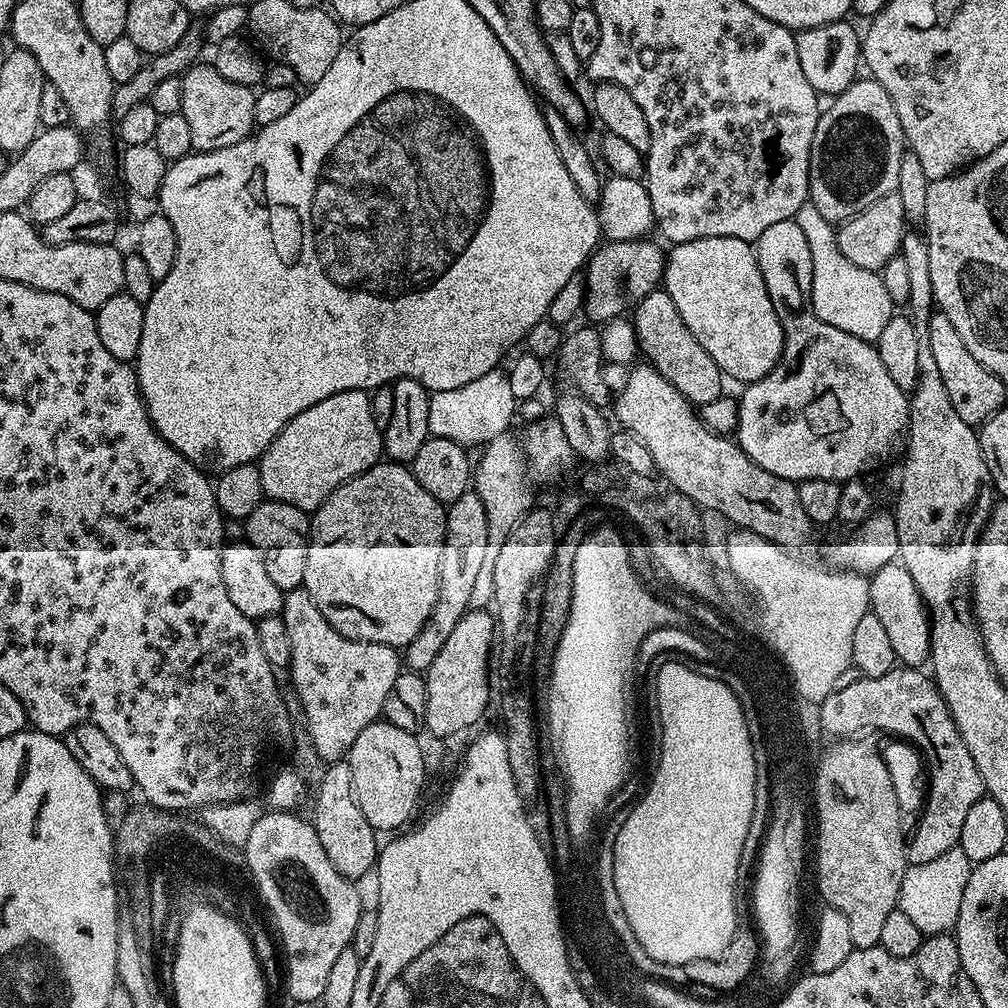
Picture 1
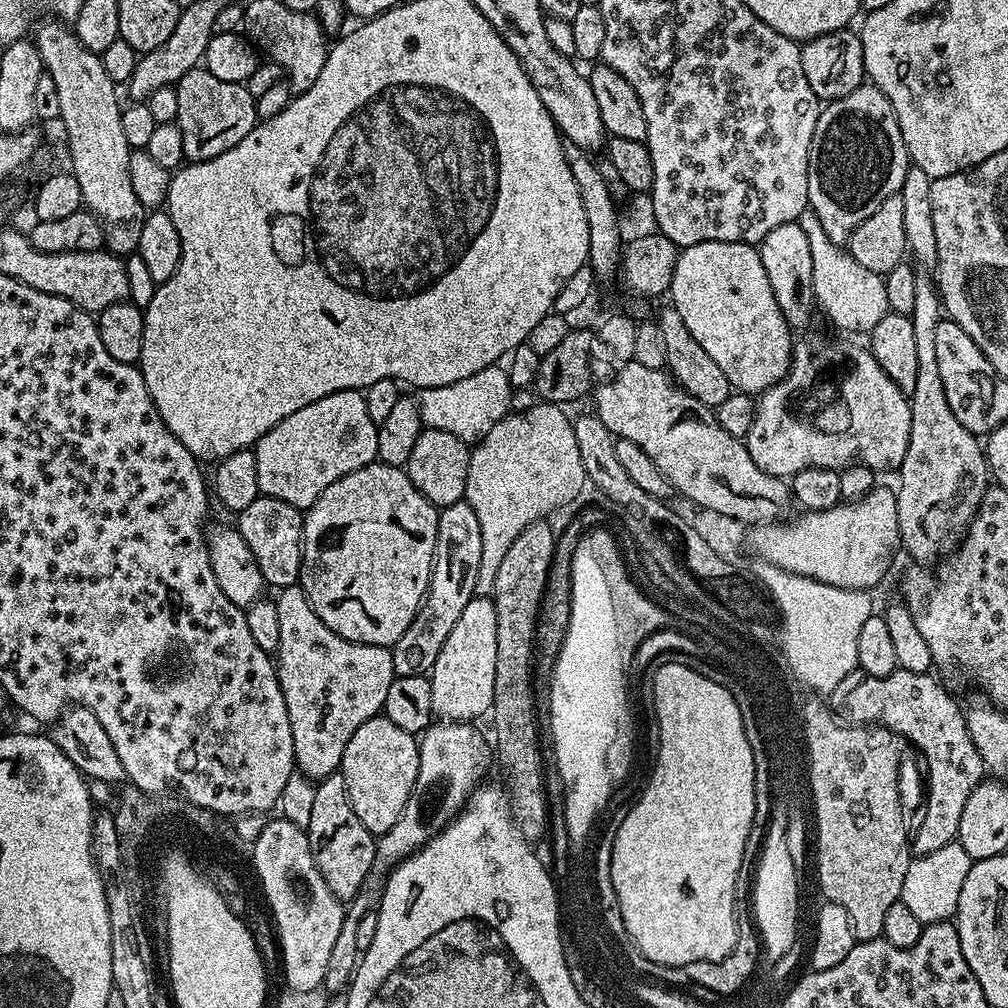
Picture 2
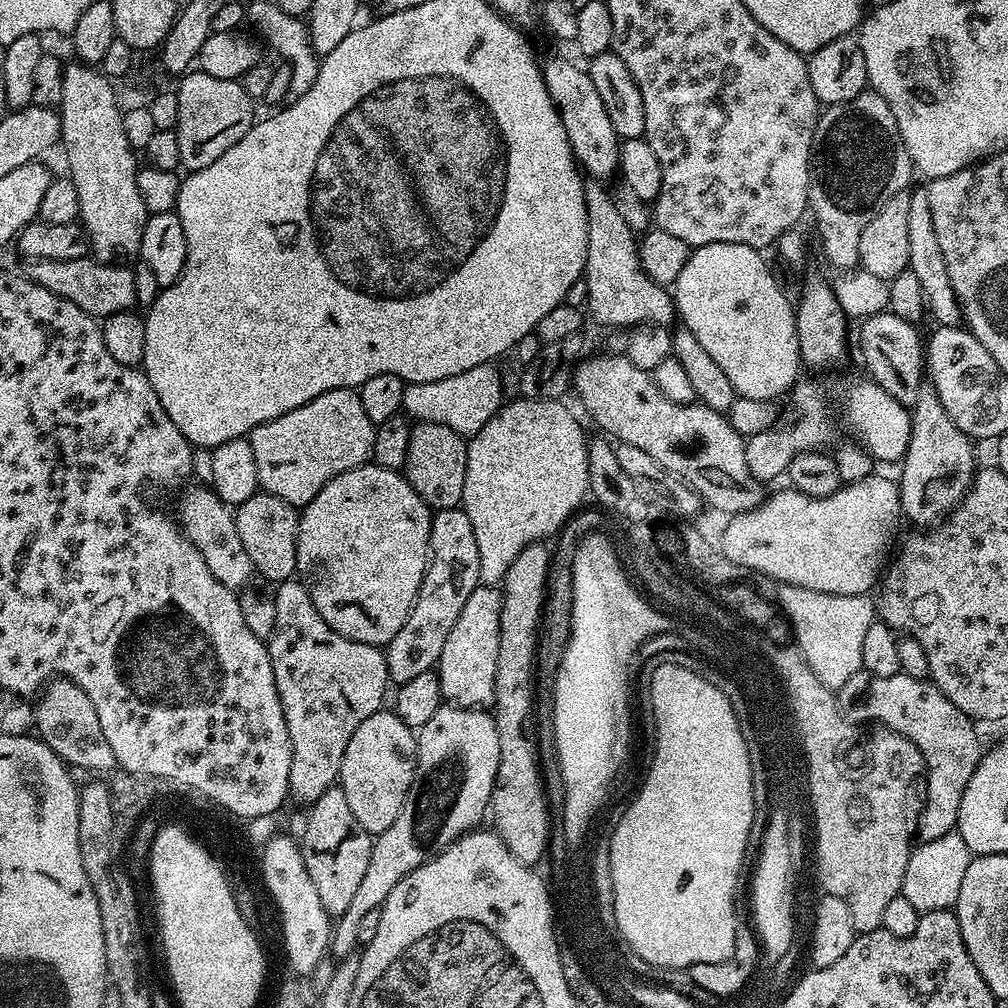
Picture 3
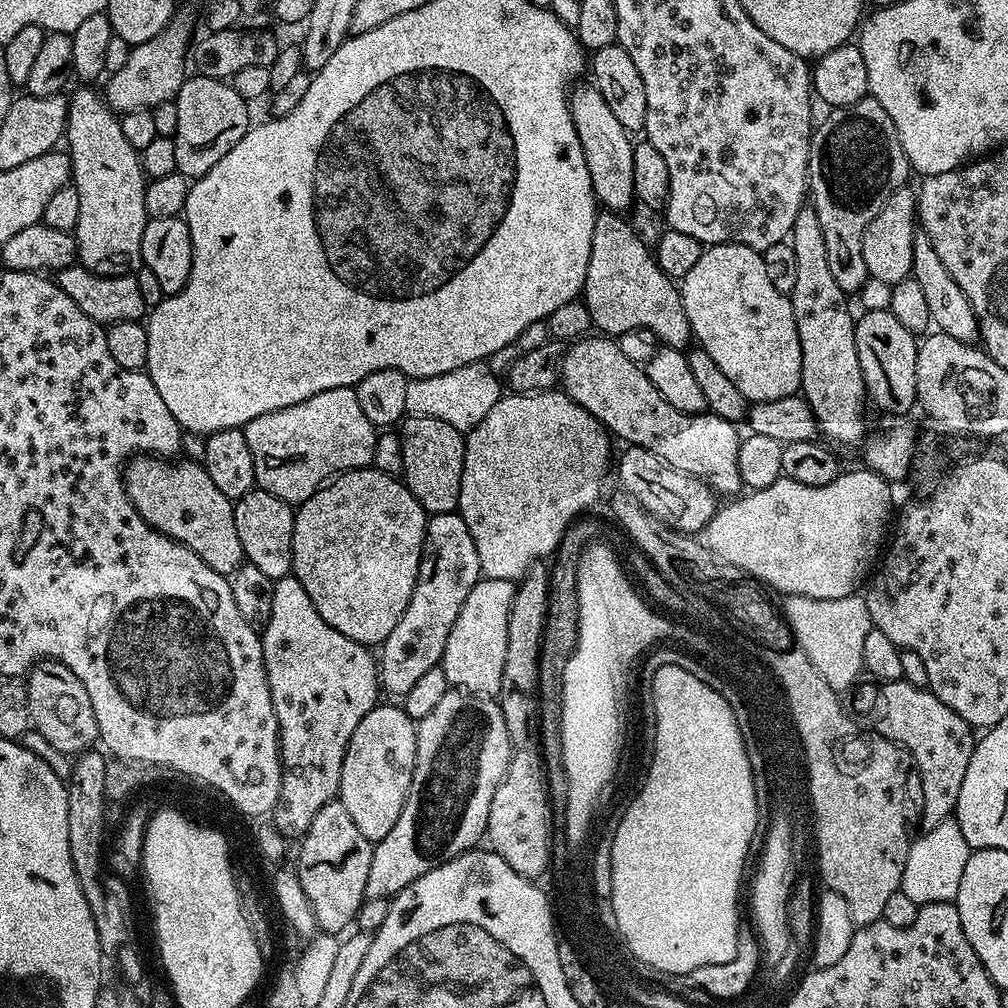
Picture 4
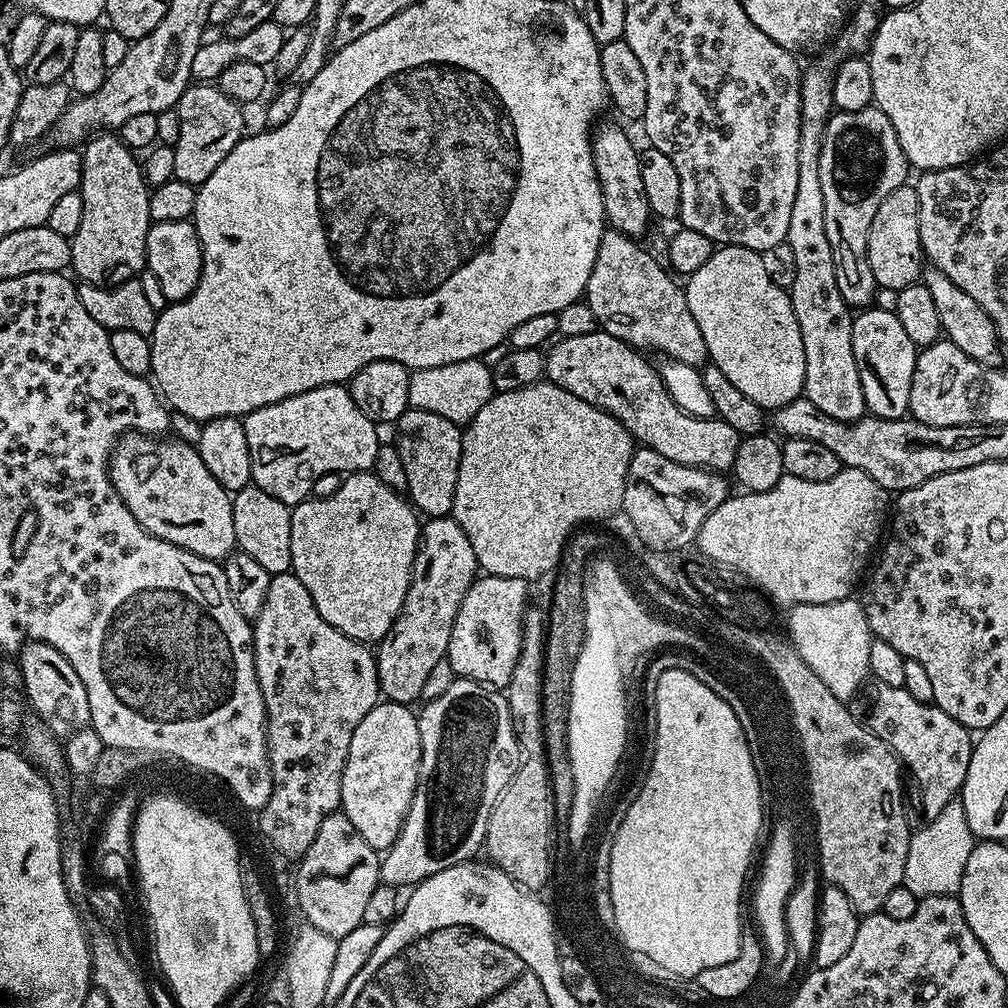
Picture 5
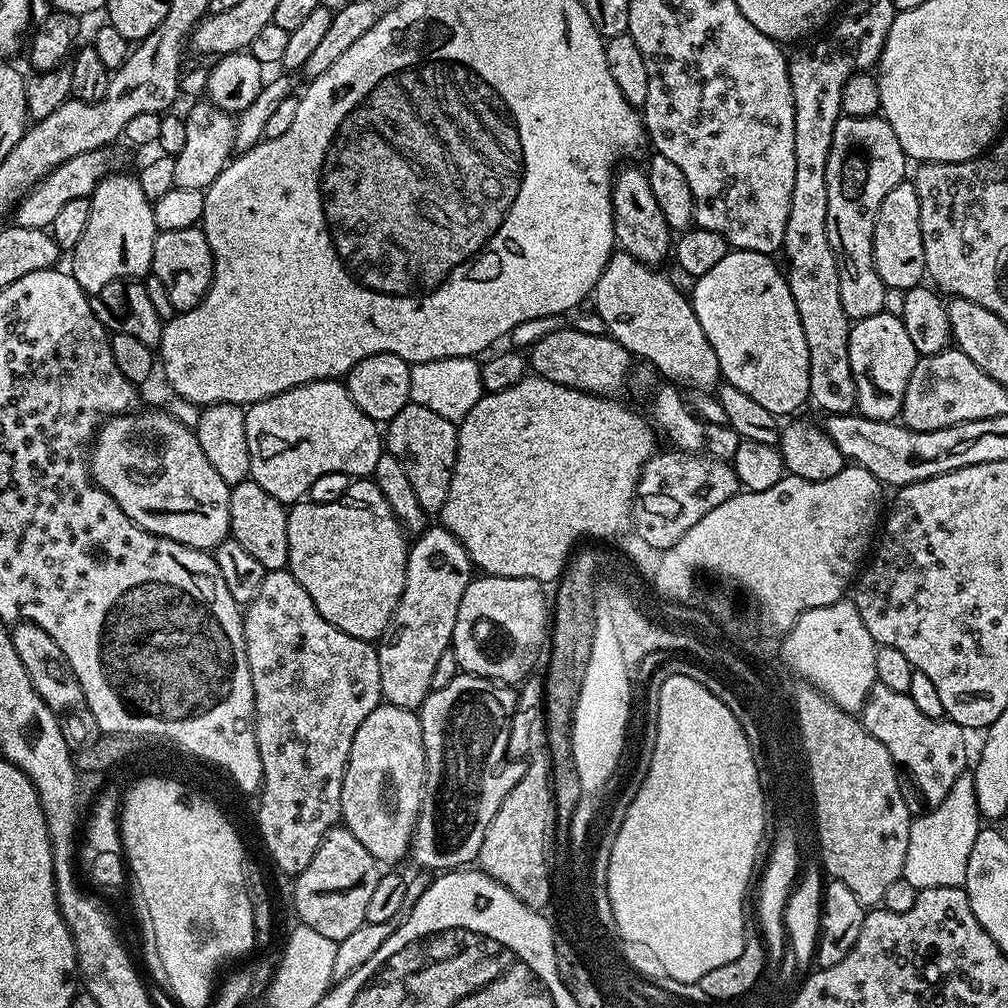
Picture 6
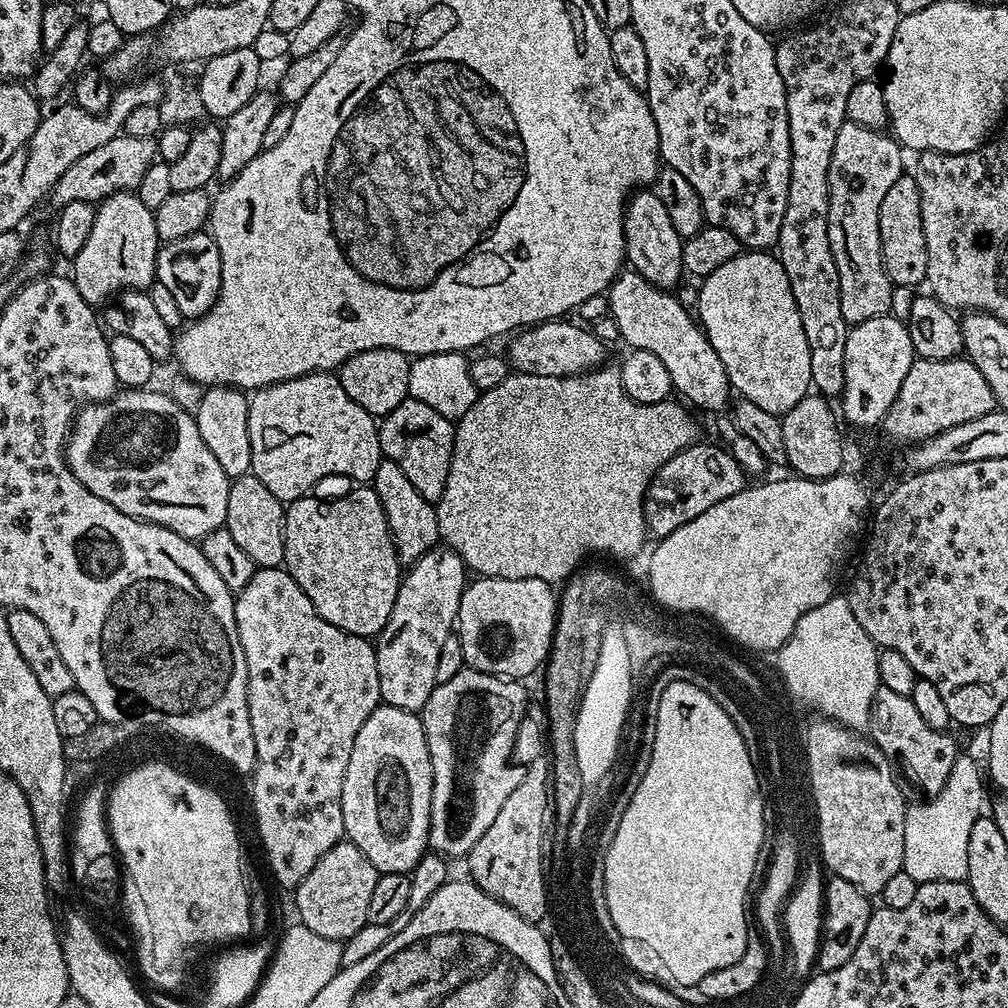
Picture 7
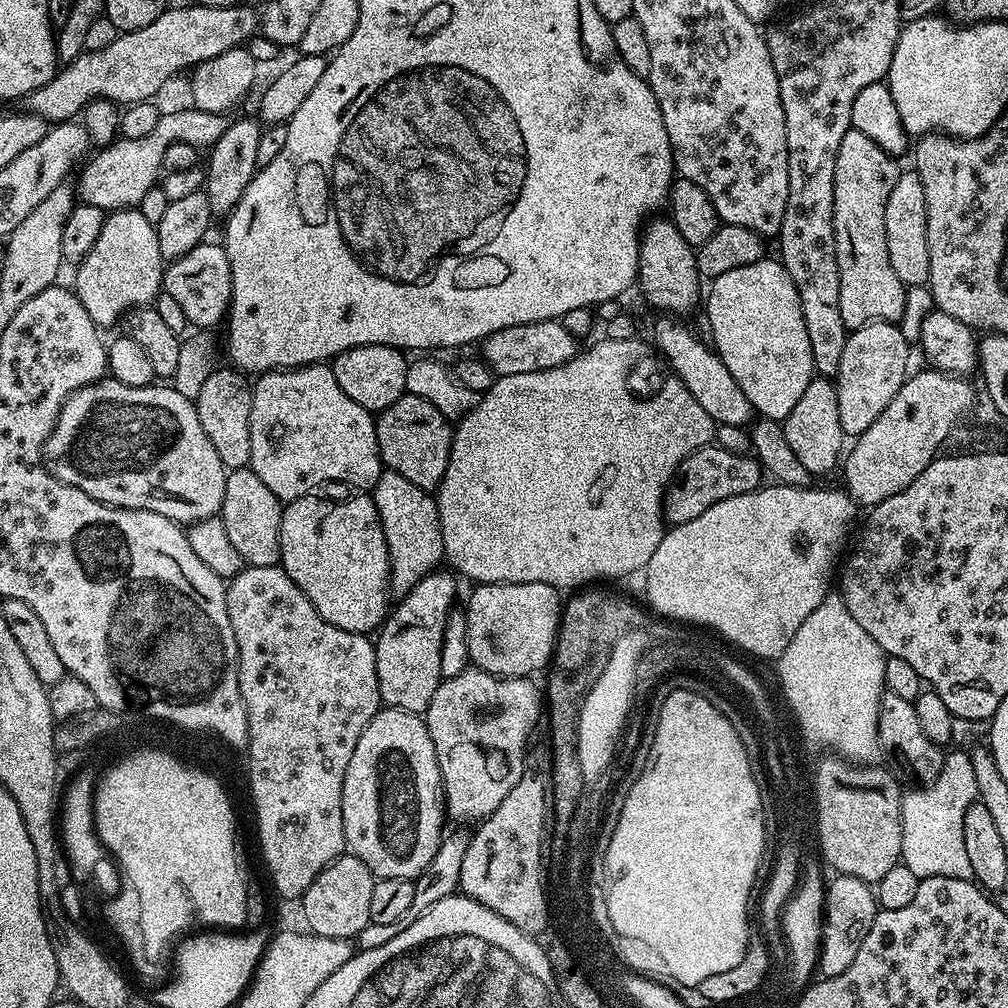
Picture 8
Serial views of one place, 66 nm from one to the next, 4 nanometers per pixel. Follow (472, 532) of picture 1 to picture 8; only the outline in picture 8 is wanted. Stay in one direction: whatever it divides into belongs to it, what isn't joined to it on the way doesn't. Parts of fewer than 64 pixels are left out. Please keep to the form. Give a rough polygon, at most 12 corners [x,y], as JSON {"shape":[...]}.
{"shape":[[437,570],[375,637],[381,701],[427,713],[457,577]]}

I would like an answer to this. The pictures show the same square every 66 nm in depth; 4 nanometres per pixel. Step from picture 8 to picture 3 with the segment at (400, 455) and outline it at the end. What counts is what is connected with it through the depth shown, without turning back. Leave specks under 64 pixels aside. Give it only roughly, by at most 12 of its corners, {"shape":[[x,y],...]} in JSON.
{"shape":[[411,425],[402,469],[429,508],[461,507],[465,437]]}

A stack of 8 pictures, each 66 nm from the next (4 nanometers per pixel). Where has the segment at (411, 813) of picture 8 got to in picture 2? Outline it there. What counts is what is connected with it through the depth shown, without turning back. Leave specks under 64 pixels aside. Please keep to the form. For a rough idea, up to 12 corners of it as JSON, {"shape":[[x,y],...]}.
{"shape":[[381,714],[346,742],[339,771],[379,837],[416,785],[420,745]]}

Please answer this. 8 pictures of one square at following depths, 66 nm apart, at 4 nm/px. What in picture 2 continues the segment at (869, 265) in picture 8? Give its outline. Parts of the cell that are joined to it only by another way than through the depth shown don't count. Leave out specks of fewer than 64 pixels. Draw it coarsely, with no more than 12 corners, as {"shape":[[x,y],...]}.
{"shape":[[871,82],[825,103],[808,208],[826,238],[899,193],[898,118]]}

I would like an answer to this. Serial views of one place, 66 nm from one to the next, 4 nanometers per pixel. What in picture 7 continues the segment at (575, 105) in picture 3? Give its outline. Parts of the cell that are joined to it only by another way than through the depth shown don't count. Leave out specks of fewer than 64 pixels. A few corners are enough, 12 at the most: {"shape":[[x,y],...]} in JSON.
{"shape":[[654,190],[624,205],[631,271],[672,290],[684,240]]}

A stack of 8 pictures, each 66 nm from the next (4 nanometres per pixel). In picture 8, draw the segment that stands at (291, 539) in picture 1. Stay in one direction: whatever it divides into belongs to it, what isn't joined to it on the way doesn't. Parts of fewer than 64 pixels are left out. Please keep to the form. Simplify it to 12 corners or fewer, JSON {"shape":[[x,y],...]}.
{"shape":[[251,467],[218,513],[245,565],[280,563],[282,502]]}

